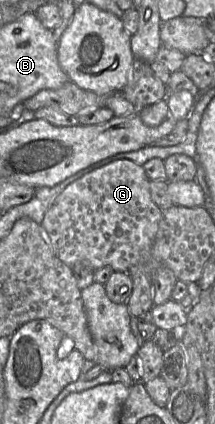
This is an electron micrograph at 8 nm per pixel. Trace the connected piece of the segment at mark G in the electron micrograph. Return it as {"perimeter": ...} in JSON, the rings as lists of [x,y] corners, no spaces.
{"perimeter":[[[121,159],[113,161],[97,170],[94,170],[68,185],[50,205],[49,209],[45,213],[41,226],[45,230],[50,240],[55,255],[71,269],[74,264],[82,263],[86,266],[91,267],[93,270],[97,270],[105,266],[110,266],[114,271],[128,273],[131,267],[139,263],[143,263],[148,259],[161,217],[162,211],[158,208],[158,206],[153,202],[151,198],[149,191],[149,179],[145,175],[143,167],[130,160]]]}

